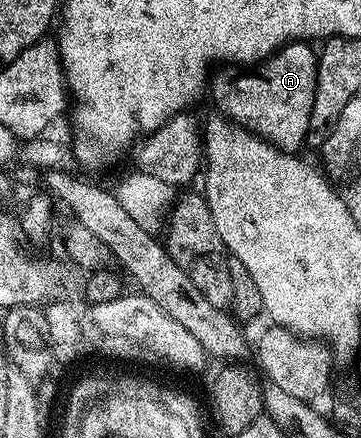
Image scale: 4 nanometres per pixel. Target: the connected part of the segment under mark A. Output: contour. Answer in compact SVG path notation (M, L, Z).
M293 41L275 51L269 59L255 65L224 65L219 68L221 71L213 70L210 75L210 91L212 87L212 99L220 110L217 112L238 126L253 131L259 139L264 139L279 151L299 152L299 147L305 146L304 137L310 121L310 109L314 109L316 60L308 41Z

